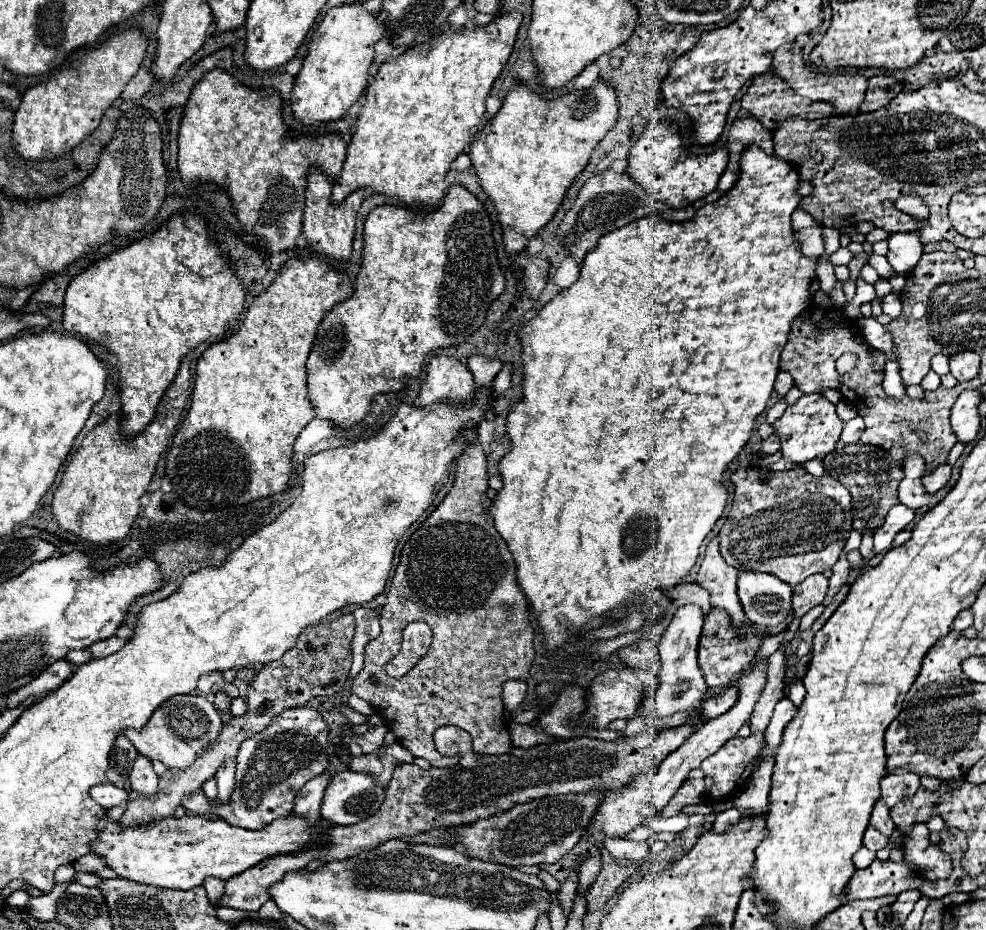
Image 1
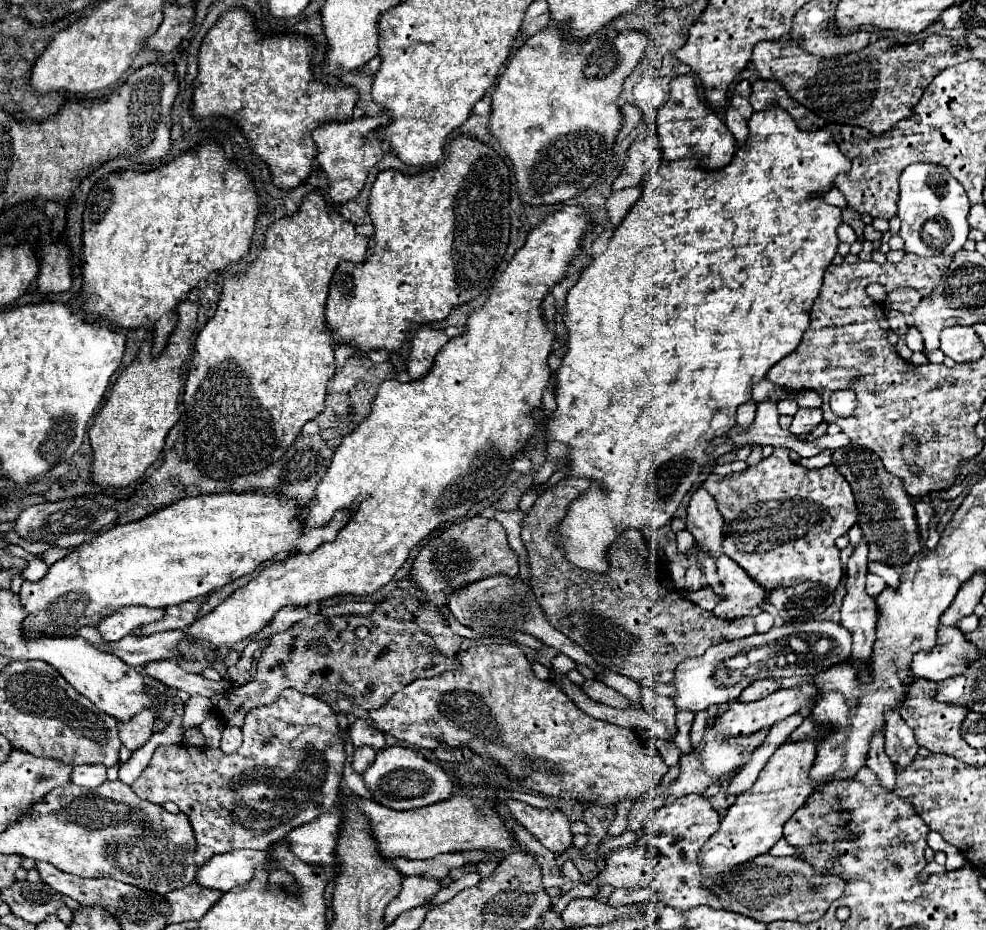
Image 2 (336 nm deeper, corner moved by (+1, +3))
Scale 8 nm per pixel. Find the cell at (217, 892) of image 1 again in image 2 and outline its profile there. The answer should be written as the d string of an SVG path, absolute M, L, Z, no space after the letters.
M285 689L281 697L265 707L247 713L243 723L243 745L235 755L223 755L221 749L209 747L157 747L147 769L131 785L133 793L151 803L163 805L173 801L189 817L195 839L195 863L201 867L213 855L235 849L265 851L269 843L279 841L297 825L309 823L321 813L331 811L341 797L339 785L345 767L345 745L337 721L337 713L321 699L303 695L295 689Z

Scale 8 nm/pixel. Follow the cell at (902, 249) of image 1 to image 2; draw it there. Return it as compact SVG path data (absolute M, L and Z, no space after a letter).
M915 163L901 173L899 179L899 201L897 215L901 219L899 237L905 241L905 251L921 257L953 255L963 249L969 235L969 199L961 183L949 175L945 167L931 163Z

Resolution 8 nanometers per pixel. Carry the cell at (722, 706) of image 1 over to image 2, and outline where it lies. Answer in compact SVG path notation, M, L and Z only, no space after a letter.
M759 679L759 681L753 681L749 687L745 687L737 701L741 701L741 703L759 701L759 699L771 695L771 693L777 691L777 689L779 689L779 685L777 685L773 679Z

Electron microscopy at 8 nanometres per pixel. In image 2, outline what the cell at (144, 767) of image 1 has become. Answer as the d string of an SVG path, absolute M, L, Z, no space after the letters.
M141 711L139 715L135 715L135 719L131 719L131 723L119 723L119 737L129 751L137 751L151 739L153 725L155 715Z

